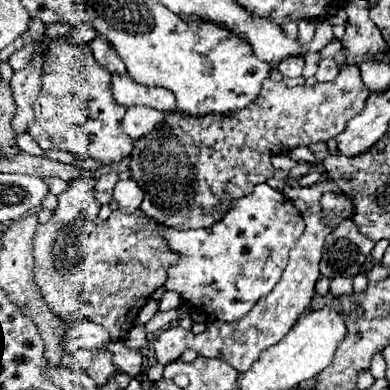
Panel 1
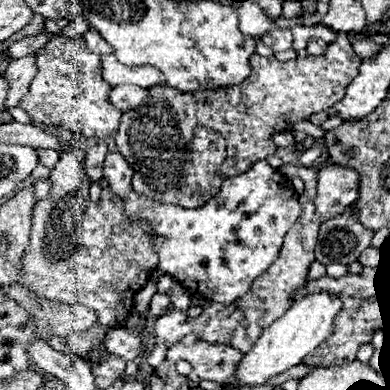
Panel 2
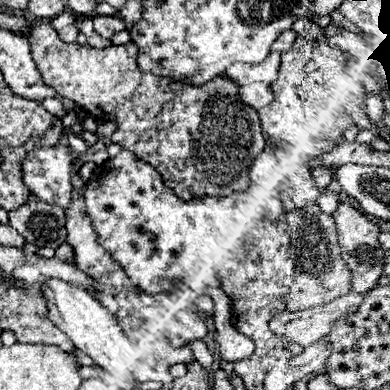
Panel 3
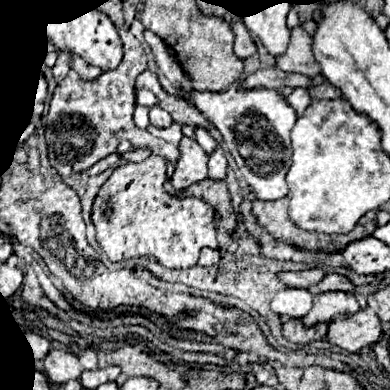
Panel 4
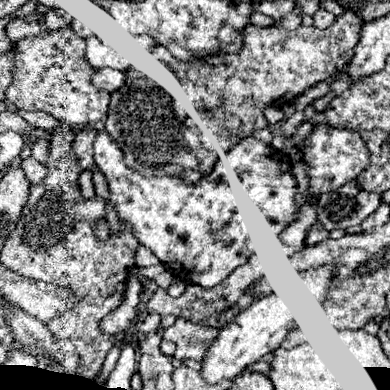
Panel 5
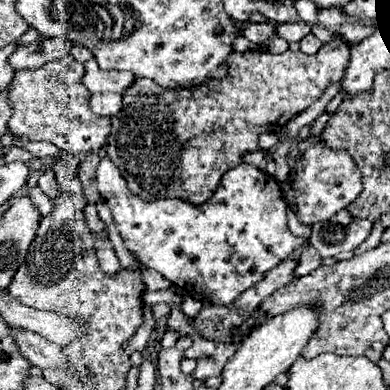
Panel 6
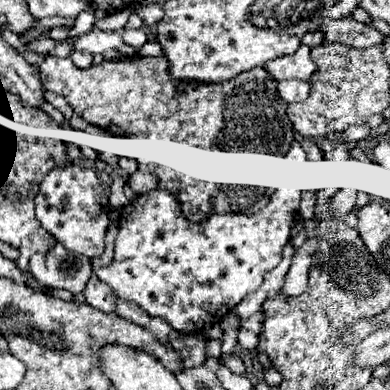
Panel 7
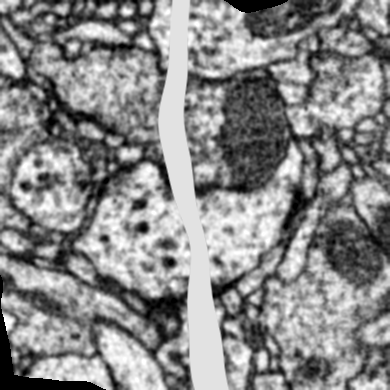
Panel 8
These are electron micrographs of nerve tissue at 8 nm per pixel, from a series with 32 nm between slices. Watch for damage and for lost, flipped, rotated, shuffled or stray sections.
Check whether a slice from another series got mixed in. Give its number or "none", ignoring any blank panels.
4

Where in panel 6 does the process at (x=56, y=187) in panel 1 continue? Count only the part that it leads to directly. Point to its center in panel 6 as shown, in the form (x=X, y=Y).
(x=47, y=184)

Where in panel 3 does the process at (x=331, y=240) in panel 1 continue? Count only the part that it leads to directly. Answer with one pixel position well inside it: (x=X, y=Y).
(x=39, y=224)

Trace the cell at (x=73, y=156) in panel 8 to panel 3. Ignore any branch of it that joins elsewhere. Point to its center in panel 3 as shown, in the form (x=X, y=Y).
(x=47, y=172)

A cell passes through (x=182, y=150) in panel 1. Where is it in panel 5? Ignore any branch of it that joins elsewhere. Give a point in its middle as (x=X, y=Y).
(x=172, y=123)

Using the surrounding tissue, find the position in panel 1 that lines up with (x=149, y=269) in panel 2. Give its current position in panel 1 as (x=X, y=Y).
(x=154, y=286)

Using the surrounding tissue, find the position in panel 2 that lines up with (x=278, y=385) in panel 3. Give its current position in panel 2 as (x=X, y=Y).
(x=74, y=380)

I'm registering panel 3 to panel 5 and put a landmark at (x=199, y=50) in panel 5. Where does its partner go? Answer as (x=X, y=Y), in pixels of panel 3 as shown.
(x=184, y=72)

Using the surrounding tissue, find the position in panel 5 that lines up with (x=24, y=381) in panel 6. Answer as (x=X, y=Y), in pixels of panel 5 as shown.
(x=2, y=353)

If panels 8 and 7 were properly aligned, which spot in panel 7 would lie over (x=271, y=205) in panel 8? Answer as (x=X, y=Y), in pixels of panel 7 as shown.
(x=271, y=227)

